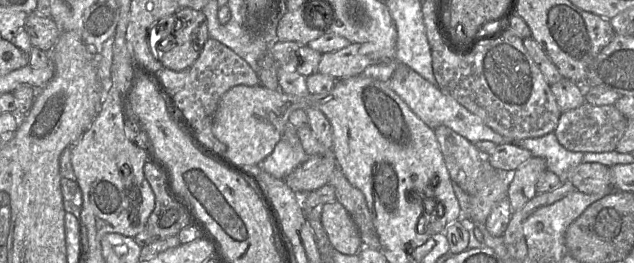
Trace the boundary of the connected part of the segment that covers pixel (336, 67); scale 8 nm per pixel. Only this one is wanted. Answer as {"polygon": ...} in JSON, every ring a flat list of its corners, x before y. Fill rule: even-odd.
{"polygon":[[350,44,341,50,322,54,317,72,336,80,361,75,365,68,375,63,370,55,361,53,359,47,359,44]]}

